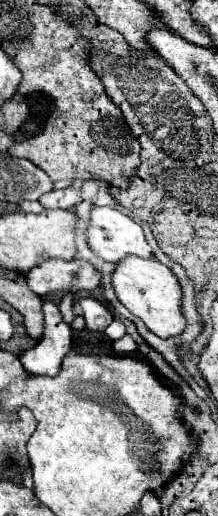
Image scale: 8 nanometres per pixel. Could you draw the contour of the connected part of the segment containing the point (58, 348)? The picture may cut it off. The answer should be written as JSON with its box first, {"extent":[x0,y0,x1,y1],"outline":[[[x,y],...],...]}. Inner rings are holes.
{"extent":[20,301,72,377],"outline":[[[44,301],[42,309],[44,309],[44,335],[32,349],[22,353],[20,361],[28,375],[56,377],[60,371],[62,359],[70,351],[72,329],[60,317],[60,311],[54,303]]]}

